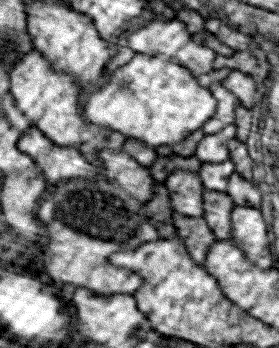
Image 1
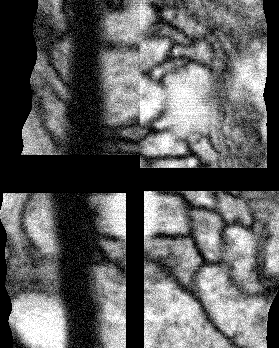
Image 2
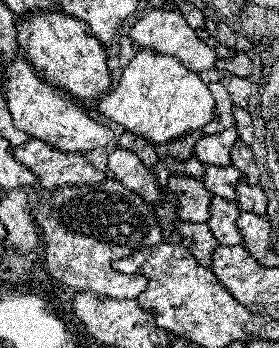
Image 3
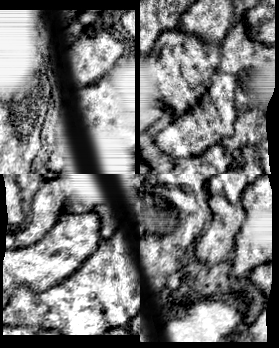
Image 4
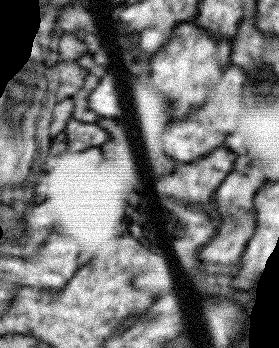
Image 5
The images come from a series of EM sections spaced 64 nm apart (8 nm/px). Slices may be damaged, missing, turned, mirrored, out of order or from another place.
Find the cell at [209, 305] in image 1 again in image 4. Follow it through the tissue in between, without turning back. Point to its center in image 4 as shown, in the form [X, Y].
[120, 279]

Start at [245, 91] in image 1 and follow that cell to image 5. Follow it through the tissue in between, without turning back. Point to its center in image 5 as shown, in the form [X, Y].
[73, 76]

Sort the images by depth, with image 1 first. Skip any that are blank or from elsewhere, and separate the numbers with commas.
1, 2, 3, 4, 5

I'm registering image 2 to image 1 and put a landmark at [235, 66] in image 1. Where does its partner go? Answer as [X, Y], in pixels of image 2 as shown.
[193, 56]

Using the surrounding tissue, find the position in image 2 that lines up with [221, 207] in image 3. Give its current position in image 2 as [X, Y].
[208, 217]

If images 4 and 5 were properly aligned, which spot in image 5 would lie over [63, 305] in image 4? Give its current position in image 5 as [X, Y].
[58, 322]

